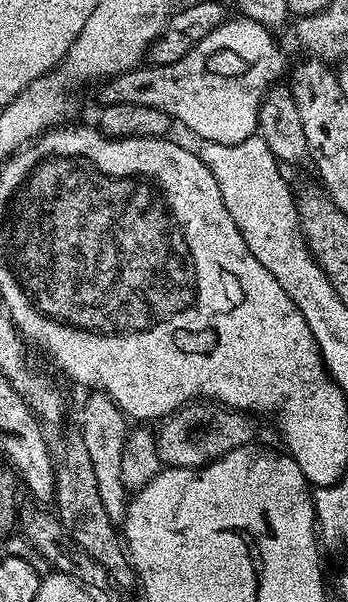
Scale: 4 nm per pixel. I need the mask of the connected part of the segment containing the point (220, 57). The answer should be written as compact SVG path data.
M234 16L232 19L226 19L222 25L215 27L215 31L211 31L211 35L207 35L203 39L199 39L199 43L195 47L191 47L191 51L187 51L187 55L183 55L183 59L179 59L170 65L154 65L150 64L149 69L146 67L138 67L128 69L125 73L119 74L118 77L108 78L96 86L98 106L104 107L107 105L142 105L143 107L151 107L158 109L167 114L174 122L177 121L181 125L186 125L191 132L197 137L202 137L202 142L208 143L243 143L243 139L254 136L257 133L257 120L261 114L261 106L265 104L265 98L270 89L278 84L277 81L285 73L285 53L277 46L277 41L272 37L270 26L261 25L258 21L253 21L250 17Z

